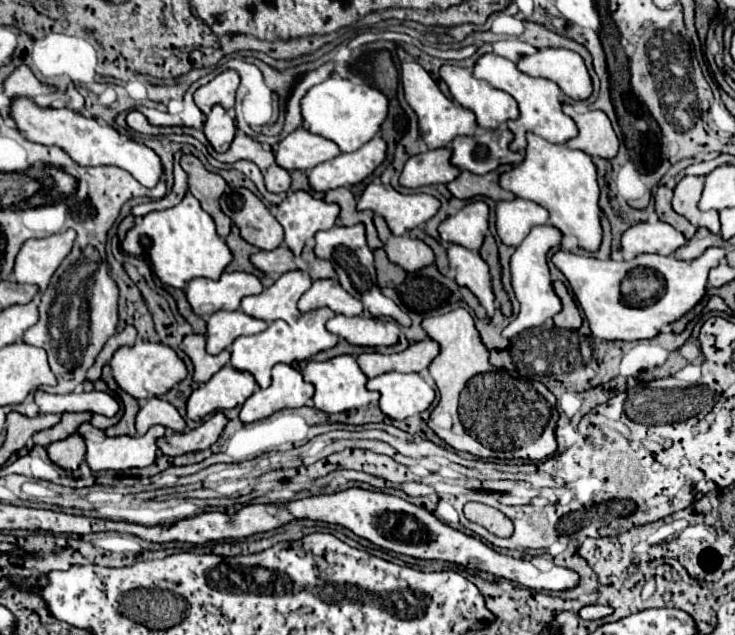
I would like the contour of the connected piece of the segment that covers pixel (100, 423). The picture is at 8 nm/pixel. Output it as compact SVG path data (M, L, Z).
M119 410L119 412L112 417L112 419L102 417L102 415L92 415L92 425L94 425L94 427L98 427L98 429L108 429L108 427L112 427L112 425L116 425L116 423L120 421L123 413L124 410Z

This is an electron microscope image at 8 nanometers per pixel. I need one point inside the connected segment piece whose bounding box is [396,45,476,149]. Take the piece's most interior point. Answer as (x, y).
(440, 119)

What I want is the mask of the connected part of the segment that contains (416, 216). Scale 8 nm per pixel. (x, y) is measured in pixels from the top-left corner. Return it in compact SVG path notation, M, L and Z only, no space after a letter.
M370 183L358 201L358 209L370 209L382 215L394 235L406 235L420 223L434 217L440 209L440 201L426 193L402 195L390 185Z

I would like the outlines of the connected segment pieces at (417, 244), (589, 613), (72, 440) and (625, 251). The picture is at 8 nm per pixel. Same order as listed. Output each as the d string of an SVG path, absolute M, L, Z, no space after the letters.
M390 235L384 243L384 251L388 253L388 259L400 265L404 271L418 271L434 263L432 249L424 241L412 237Z
M586 605L578 611L578 615L582 619L600 619L600 617L606 617L612 613L612 607L606 607L606 605Z
M72 433L70 437L62 441L54 441L48 447L50 459L62 469L78 469L80 461L84 459L84 453L86 453L86 445L80 433Z
M664 221L638 223L622 235L622 255L626 261L642 253L672 255L684 243L686 243L684 235Z

